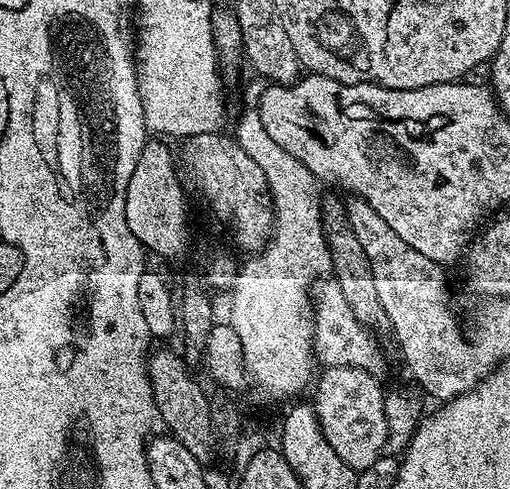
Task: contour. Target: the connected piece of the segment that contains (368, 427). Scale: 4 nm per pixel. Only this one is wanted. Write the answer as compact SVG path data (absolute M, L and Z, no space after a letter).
M338 366L337 368L325 367L323 369L324 377L315 385L316 400L314 399L314 407L316 409L316 417L320 423L322 434L326 434L326 442L330 442L330 446L334 446L334 454L338 454L338 458L342 458L342 462L346 462L346 466L350 466L356 473L366 470L366 466L374 466L374 462L385 455L384 443L387 438L387 418L384 409L385 389L380 389L380 384L375 379L373 373L355 368L354 366Z

